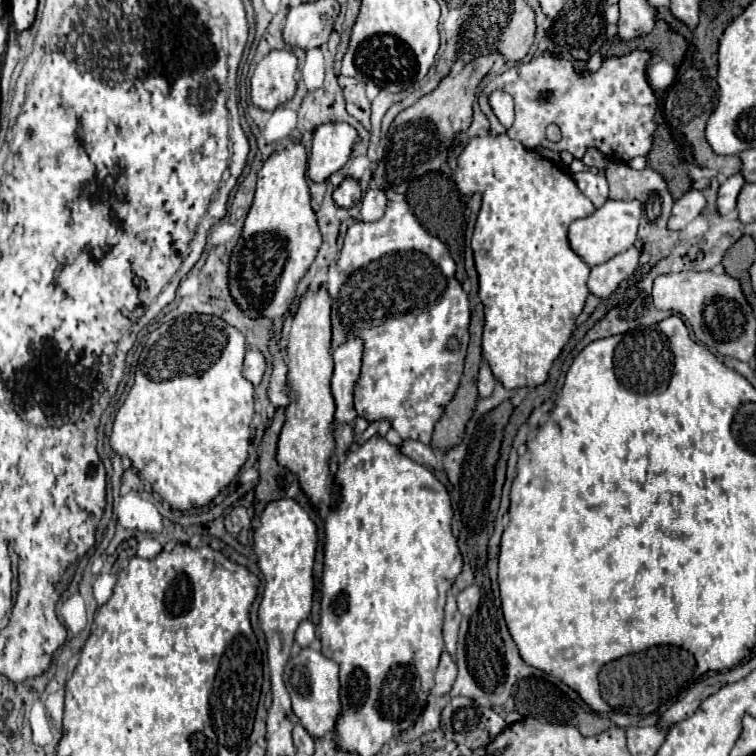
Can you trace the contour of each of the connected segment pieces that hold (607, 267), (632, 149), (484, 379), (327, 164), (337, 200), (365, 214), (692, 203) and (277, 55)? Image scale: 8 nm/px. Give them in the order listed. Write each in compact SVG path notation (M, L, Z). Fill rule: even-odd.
M632 247L624 254L614 256L606 264L594 266L588 278L588 290L602 300L608 298L618 288L618 284L638 268L638 258L640 258L640 250Z
M632 50L628 54L622 56L612 56L606 58L602 62L602 68L596 72L578 72L574 68L574 64L566 58L558 58L558 56L536 56L526 64L516 64L510 70L506 70L500 76L494 76L492 80L486 82L486 86L482 88L482 92L478 94L478 104L480 110L486 114L486 118L490 120L490 134L498 136L502 132L506 132L512 140L522 142L528 150L536 150L538 146L544 146L548 150L554 152L570 152L574 158L582 158L584 152L588 148L598 148L608 160L614 162L630 162L636 156L646 156L652 150L654 144L654 132L656 132L656 122L654 122L654 112L656 112L656 96L648 84L646 78L646 66L652 58L652 52L646 50ZM502 88L506 90L516 104L516 120L512 124L510 130L502 130L502 124L498 122L498 118L494 116L494 112L490 110L486 96L496 90ZM548 124L556 124L562 132L560 142L550 142L546 140L546 126Z
M484 360L482 366L480 366L480 374L478 374L478 392L480 392L480 398L486 398L486 396L492 394L494 382L496 382L496 378L494 378L488 362Z
M346 122L322 124L316 128L308 158L308 176L314 182L326 182L350 158L358 132Z
M346 178L332 194L334 198L334 204L340 206L340 208L352 208L354 204L360 202L360 186L356 180L352 178Z
M370 188L366 192L366 196L362 198L362 210L360 210L360 216L364 222L376 222L384 216L384 210L386 210L386 192L380 190L380 188Z
M700 190L686 192L680 200L674 202L672 216L668 220L668 228L670 230L684 230L694 218L698 218L698 214L702 212L704 206L706 206L706 196Z
M272 50L266 54L252 76L250 98L262 110L274 110L296 92L298 58L292 50Z

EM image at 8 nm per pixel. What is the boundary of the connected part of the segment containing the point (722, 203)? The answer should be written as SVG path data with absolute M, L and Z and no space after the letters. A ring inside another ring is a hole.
M734 174L734 176L730 176L730 178L720 186L720 190L718 190L718 212L720 212L722 216L736 208L736 204L738 204L738 194L740 194L740 190L744 188L744 184L746 184L744 176L742 176L742 174Z

